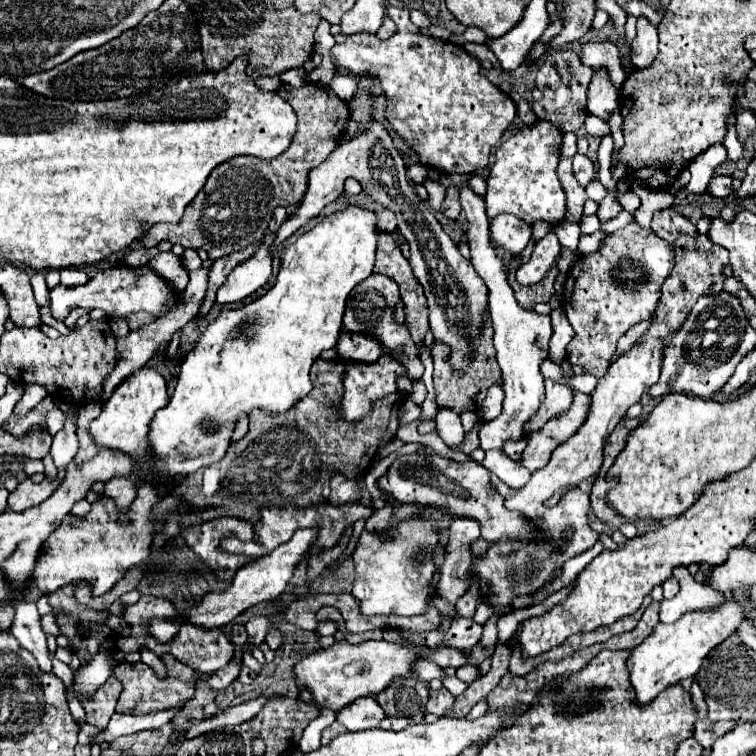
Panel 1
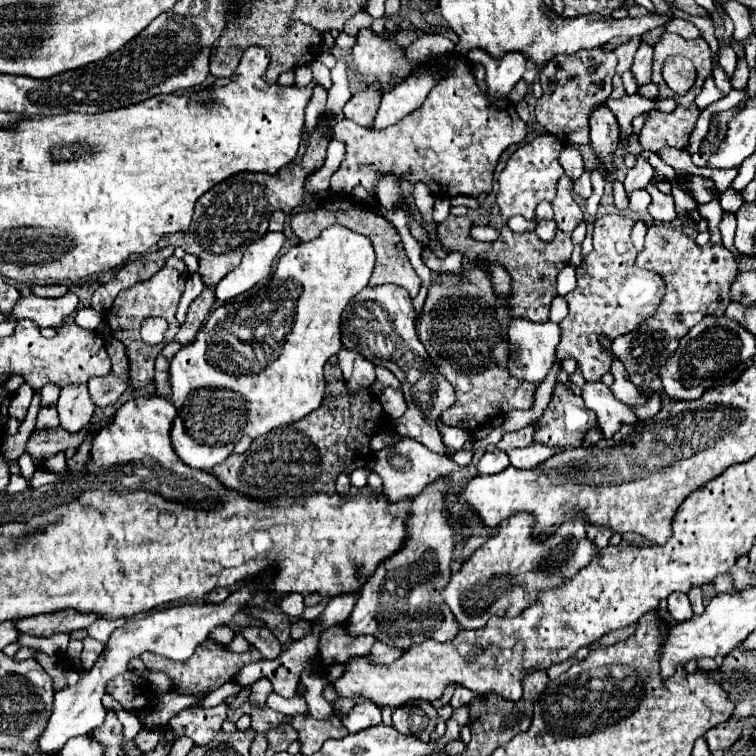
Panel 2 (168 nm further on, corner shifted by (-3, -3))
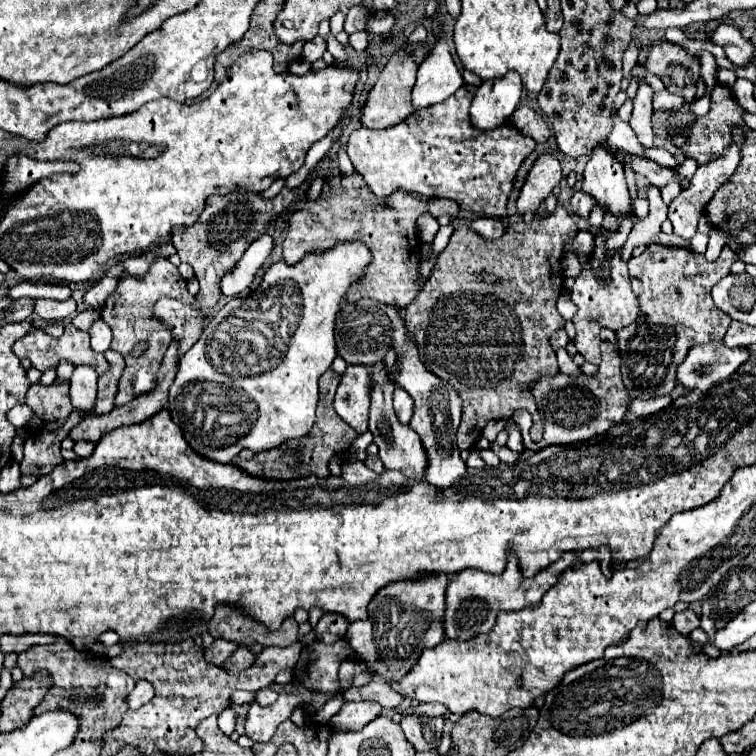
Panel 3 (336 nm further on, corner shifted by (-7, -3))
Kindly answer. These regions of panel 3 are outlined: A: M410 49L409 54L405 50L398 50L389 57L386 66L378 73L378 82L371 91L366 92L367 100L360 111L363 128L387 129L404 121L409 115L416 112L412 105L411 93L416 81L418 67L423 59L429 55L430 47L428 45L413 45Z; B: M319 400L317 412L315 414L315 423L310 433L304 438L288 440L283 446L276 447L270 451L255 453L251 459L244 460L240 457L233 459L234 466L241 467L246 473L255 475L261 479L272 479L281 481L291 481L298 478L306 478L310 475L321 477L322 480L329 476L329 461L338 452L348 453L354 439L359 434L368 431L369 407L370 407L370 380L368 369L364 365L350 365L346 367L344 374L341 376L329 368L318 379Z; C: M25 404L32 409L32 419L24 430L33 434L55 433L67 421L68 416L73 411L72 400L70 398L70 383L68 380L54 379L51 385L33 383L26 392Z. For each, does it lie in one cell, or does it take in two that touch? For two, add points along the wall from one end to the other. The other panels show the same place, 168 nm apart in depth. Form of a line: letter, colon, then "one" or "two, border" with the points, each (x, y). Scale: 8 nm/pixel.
A: one
B: two, border (341, 376), (333, 396), (332, 406), (335, 412), (358, 434)
C: one

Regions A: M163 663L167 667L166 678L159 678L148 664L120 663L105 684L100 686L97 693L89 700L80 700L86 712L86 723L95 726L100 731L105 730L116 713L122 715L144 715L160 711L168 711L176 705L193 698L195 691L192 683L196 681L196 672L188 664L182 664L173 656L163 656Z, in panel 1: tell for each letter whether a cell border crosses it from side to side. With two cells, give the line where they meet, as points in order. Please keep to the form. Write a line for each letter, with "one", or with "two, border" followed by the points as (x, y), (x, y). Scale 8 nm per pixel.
A: two, border (114, 674), (121, 685), (115, 705), (116, 712)

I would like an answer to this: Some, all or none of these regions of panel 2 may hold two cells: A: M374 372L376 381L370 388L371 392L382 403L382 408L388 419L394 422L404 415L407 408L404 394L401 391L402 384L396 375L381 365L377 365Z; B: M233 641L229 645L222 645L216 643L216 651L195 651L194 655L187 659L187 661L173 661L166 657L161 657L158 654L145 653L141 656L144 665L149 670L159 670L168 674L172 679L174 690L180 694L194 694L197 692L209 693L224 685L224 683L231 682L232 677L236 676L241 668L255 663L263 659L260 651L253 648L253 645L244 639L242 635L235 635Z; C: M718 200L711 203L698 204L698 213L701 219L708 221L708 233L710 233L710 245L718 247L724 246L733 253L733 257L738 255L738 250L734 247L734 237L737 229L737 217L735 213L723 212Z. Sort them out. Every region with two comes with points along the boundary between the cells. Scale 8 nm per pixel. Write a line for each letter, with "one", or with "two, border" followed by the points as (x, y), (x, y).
A: two, border (400, 390), (386, 386), (377, 397)
B: two, border (227, 645), (226, 647), (234, 652), (242, 652), (253, 648)
C: two, border (723, 212), (719, 223), (722, 245)

